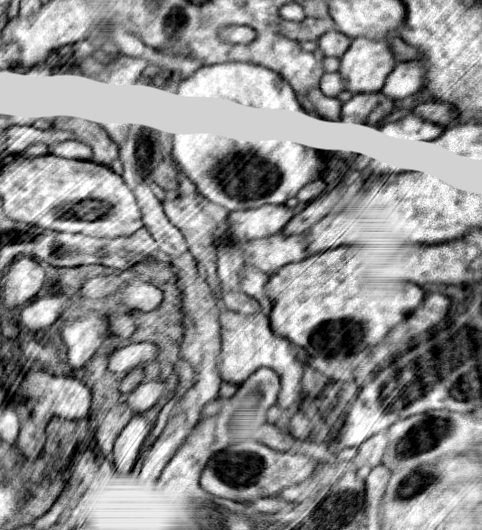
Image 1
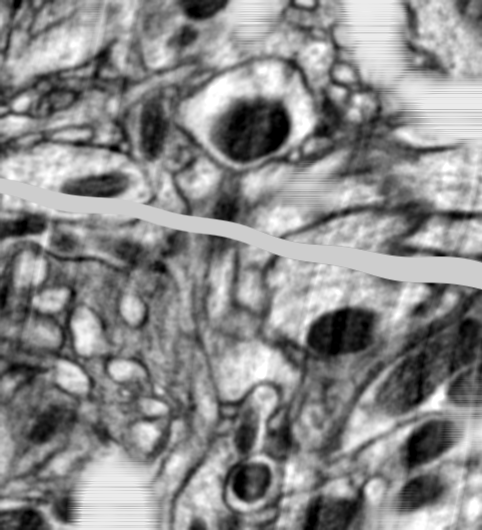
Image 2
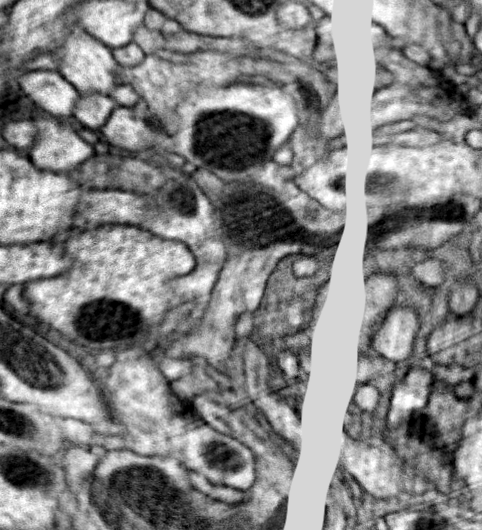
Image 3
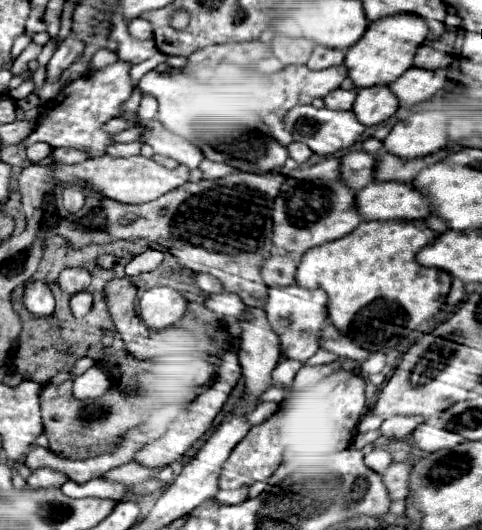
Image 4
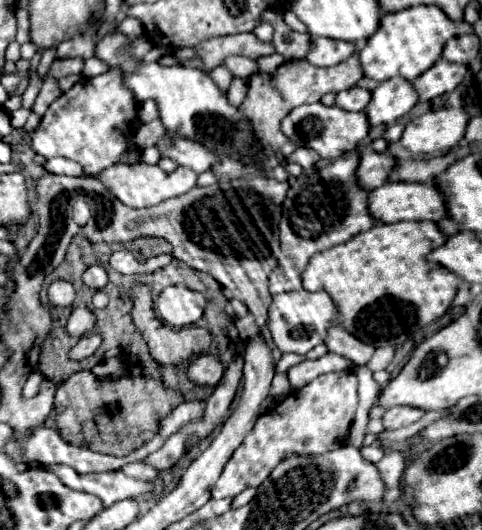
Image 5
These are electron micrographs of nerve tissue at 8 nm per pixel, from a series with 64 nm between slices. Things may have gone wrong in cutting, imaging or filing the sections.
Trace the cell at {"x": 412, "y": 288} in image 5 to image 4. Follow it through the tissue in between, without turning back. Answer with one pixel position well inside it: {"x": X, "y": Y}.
{"x": 375, "y": 287}

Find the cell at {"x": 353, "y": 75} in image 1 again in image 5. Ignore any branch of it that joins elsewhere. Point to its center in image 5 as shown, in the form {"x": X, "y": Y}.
{"x": 410, "y": 42}

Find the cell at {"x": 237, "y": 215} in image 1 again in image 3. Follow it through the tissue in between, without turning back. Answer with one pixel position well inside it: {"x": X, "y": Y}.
{"x": 205, "y": 180}

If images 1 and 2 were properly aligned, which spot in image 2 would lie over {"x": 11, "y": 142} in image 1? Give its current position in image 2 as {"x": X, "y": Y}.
{"x": 7, "y": 129}

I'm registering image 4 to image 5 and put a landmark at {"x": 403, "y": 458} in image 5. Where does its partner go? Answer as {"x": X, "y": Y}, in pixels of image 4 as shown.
{"x": 412, "y": 462}

